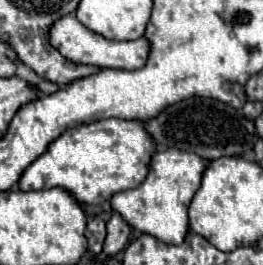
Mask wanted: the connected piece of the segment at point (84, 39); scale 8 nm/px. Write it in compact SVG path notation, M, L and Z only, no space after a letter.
M64 16L58 22L54 22L54 26L50 28L50 42L62 56L66 56L76 64L92 64L98 68L114 68L114 70L138 70L146 64L150 54L150 42L146 38L130 42L108 40L96 32L90 32L84 24L78 22L76 16Z

